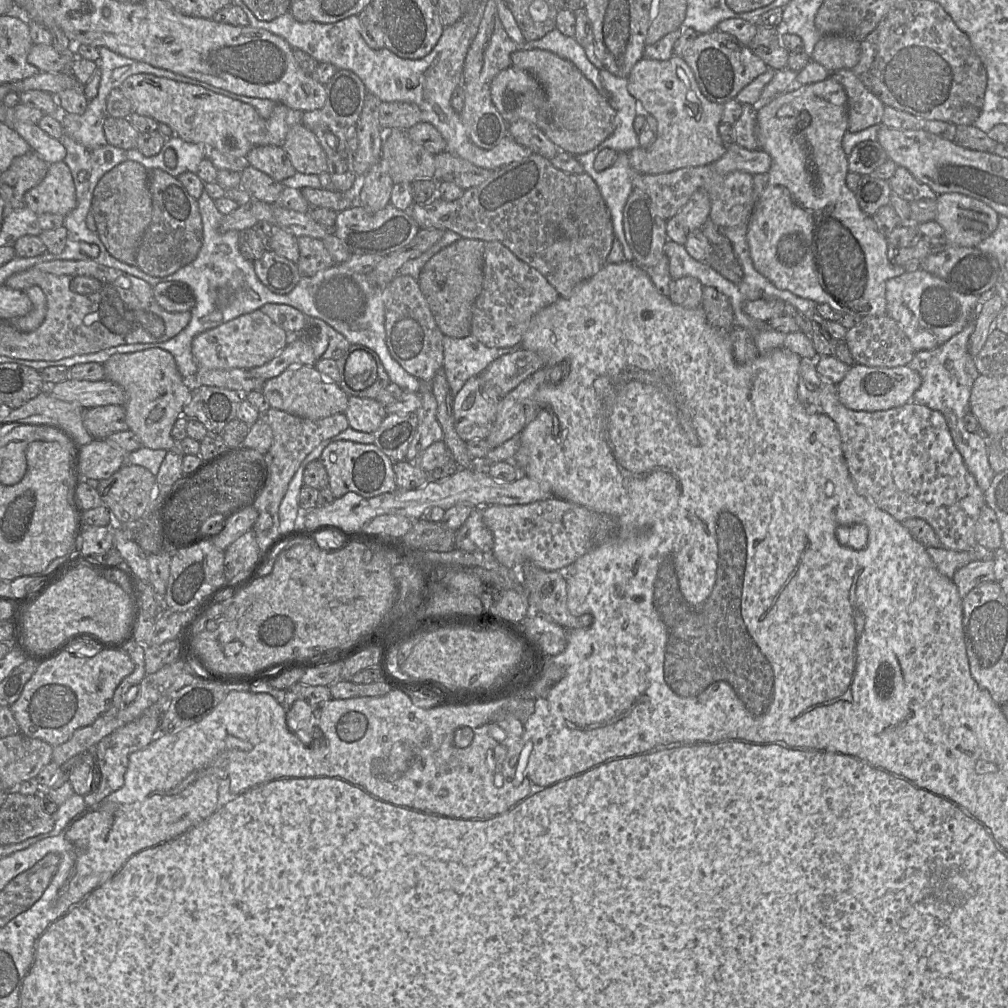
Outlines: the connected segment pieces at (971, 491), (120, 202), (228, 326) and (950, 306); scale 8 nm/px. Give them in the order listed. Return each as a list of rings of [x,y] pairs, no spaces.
[[[803,359],[799,367],[798,394],[800,402],[813,405],[817,413],[825,414],[837,425],[848,471],[860,495],[898,522],[910,518],[925,520],[947,550],[962,552],[979,546],[975,539],[975,527],[981,508],[985,505],[984,491],[966,467],[941,412],[911,402],[875,412],[849,409],[840,402],[837,385],[826,382],[817,373],[815,361]]]
[[[126,160],[108,171],[97,183],[92,198],[96,232],[107,252],[129,265],[136,264],[138,248],[152,216],[148,187],[149,171],[140,163]]]
[[[257,309],[195,336],[192,340],[192,354],[198,369],[250,370],[273,359],[287,345],[290,338],[285,330]]]
[[[923,269],[905,272],[886,283],[886,315],[908,336],[915,352],[932,350],[959,333],[977,314],[979,297],[952,289],[944,280]]]

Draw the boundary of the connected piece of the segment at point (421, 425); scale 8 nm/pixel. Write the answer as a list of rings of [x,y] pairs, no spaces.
[[[421,381],[417,392],[421,406],[416,411],[418,417],[417,431],[409,444],[406,461],[413,462],[431,444],[443,440],[443,431],[437,420],[437,401],[431,388],[431,382]]]

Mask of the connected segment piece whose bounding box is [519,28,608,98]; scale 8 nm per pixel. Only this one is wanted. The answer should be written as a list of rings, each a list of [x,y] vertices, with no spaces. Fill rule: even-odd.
[[[555,28],[543,38],[526,42],[524,46],[519,48],[546,50],[570,61],[602,95],[608,98],[608,92],[602,85],[599,70],[588,60],[584,48],[579,45],[574,37],[565,36]]]

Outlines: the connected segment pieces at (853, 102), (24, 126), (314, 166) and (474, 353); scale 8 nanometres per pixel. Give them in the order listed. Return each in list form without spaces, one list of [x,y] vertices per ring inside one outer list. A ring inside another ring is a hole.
[[[850,69],[831,72],[831,76],[845,89],[848,100],[848,132],[856,133],[870,126],[882,124],[885,105]]]
[[[17,121],[8,126],[17,132],[48,164],[64,161],[66,149],[61,140],[53,138],[38,125]]]
[[[302,124],[288,131],[282,148],[297,172],[319,175],[328,171],[324,150],[316,136]]]
[[[472,334],[465,338],[444,335],[443,348],[443,370],[455,397],[469,378],[478,376],[499,357],[522,349],[522,341],[508,348],[491,348]]]

